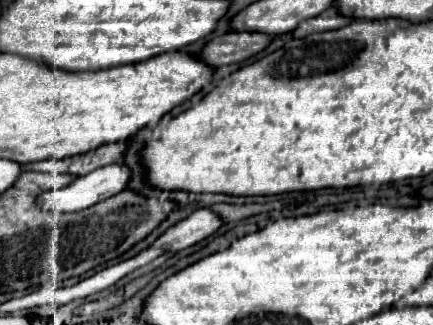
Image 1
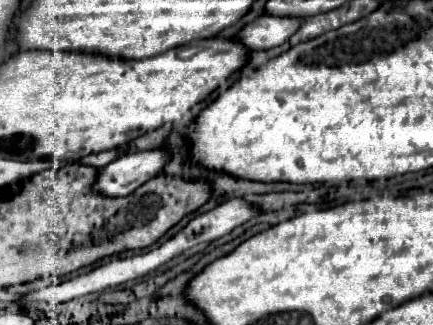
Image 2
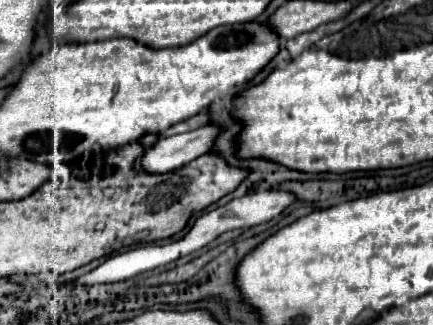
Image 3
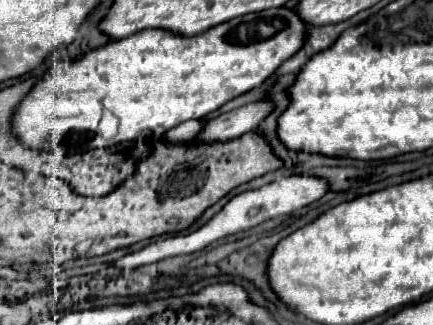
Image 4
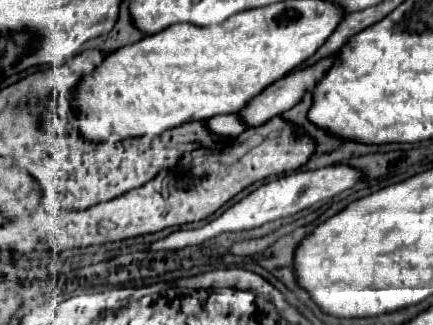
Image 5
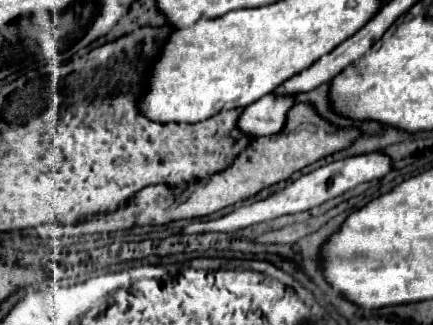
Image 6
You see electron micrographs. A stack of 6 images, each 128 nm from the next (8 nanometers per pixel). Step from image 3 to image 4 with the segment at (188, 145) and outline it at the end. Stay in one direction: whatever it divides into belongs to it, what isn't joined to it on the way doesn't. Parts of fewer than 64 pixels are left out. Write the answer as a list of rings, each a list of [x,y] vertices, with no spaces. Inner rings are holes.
[[[256,100],[250,102],[238,110],[230,110],[226,114],[220,114],[218,118],[210,120],[200,132],[198,140],[202,142],[226,142],[232,138],[238,138],[246,132],[252,132],[258,128],[258,124],[274,112],[272,100]]]

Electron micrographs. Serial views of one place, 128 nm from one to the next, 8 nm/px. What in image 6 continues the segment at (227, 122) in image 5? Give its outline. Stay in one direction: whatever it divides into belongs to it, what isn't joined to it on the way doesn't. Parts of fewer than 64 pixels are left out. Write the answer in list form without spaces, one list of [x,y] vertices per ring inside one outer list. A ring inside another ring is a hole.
[[[272,92],[264,98],[260,98],[256,104],[250,104],[244,108],[240,116],[240,130],[244,130],[248,136],[270,136],[280,132],[284,128],[288,110],[296,104],[294,94],[278,94]]]

